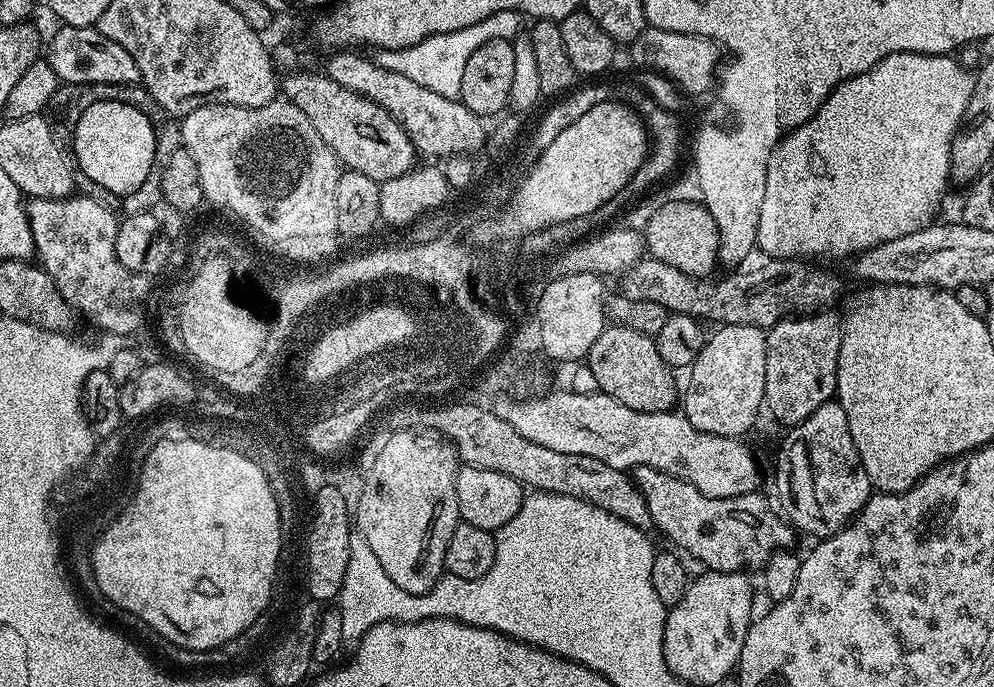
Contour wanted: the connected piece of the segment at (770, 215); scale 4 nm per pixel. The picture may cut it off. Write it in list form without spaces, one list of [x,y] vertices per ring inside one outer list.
[[[895,52],[882,58],[870,70],[849,80],[841,82],[826,98],[823,106],[810,119],[799,124],[785,134],[776,148],[768,156],[766,166],[766,198],[762,198],[762,214],[758,222],[756,242],[759,251],[765,252],[768,258],[816,258],[812,256],[848,256],[855,257],[856,253],[864,252],[867,248],[878,246],[887,240],[902,238],[906,234],[914,234],[920,228],[926,228],[933,223],[936,207],[944,196],[944,187],[949,187],[950,150],[952,140],[960,130],[964,111],[970,102],[970,94],[974,90],[974,76],[959,59],[951,55],[924,56],[920,52]]]

